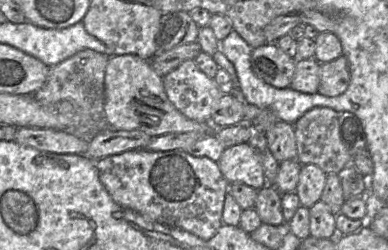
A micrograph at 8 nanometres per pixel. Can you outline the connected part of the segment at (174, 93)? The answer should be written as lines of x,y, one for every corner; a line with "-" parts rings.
185,60
163,77
163,86
170,102
187,118
211,123
211,117
223,93
214,79
208,77
196,65
194,60

